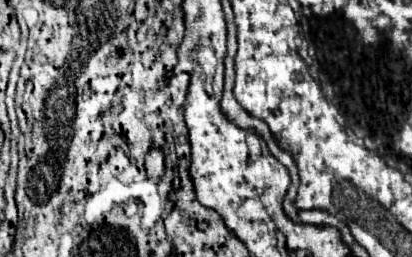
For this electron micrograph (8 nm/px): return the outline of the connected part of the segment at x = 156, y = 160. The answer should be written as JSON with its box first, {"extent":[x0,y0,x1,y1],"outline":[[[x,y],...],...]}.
{"extent":[145,150,163,182],"outline":[[[151,150],[151,152],[147,154],[145,168],[147,168],[149,180],[159,182],[159,178],[163,176],[163,156],[159,156],[159,150]]]}

